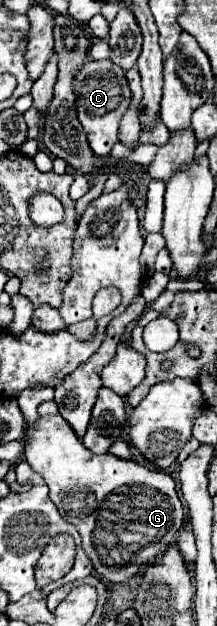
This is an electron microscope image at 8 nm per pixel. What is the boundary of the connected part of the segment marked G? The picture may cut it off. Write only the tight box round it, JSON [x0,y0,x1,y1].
[24,416,184,584]

